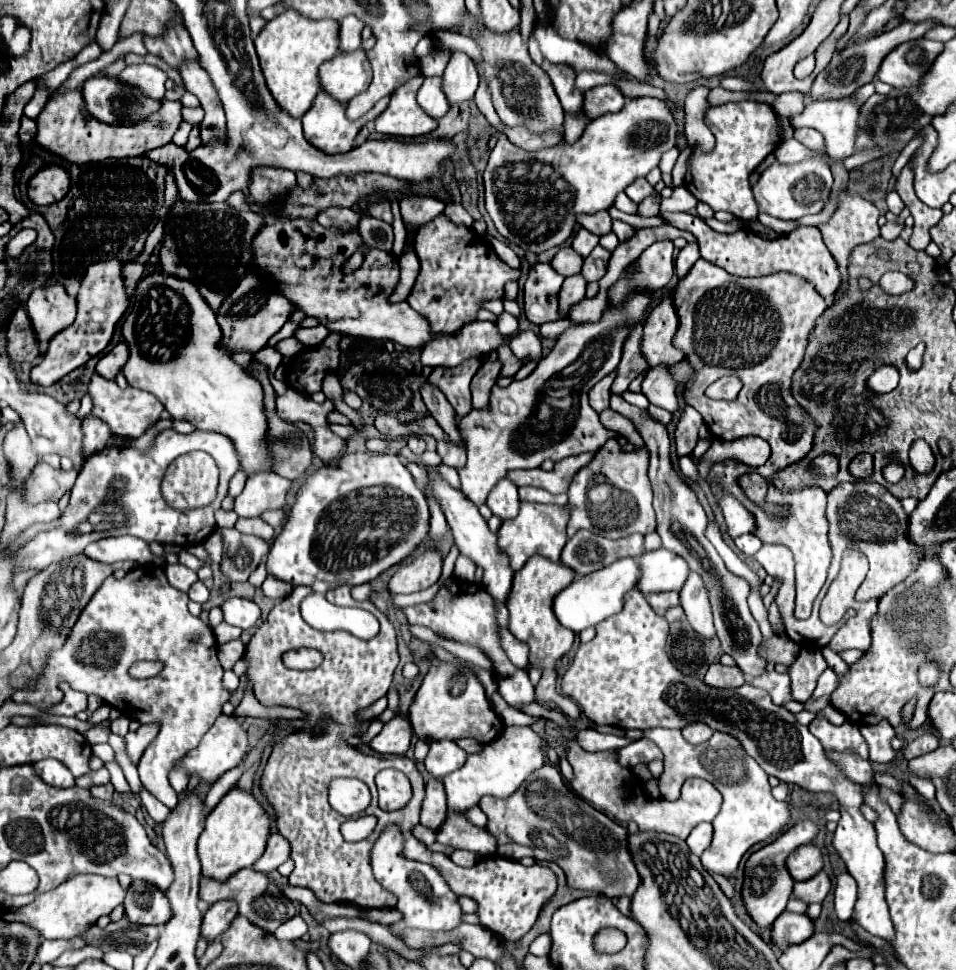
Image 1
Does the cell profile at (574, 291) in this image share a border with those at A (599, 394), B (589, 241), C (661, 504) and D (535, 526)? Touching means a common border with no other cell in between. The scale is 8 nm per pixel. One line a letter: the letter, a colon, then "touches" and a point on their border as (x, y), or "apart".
A: apart
B: apart
C: apart
D: apart

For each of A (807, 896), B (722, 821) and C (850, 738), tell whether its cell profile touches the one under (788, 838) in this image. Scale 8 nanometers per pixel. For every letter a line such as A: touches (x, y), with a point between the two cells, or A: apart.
A: touches (792, 889)
B: touches (780, 833)
C: apart

